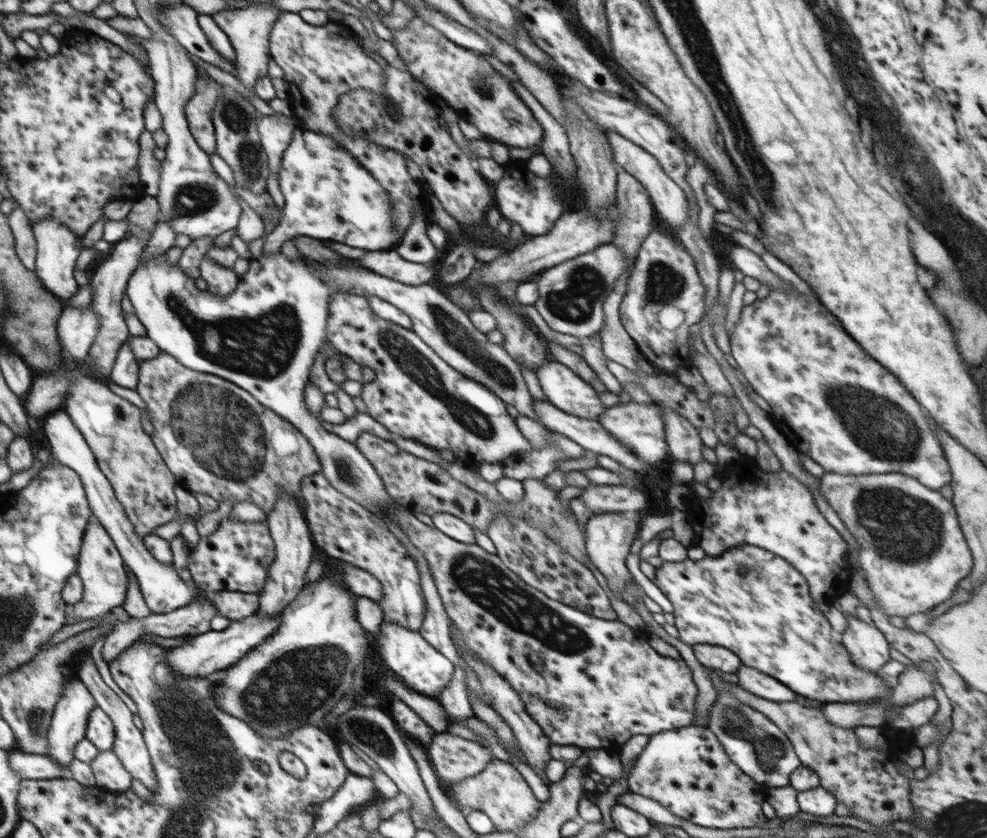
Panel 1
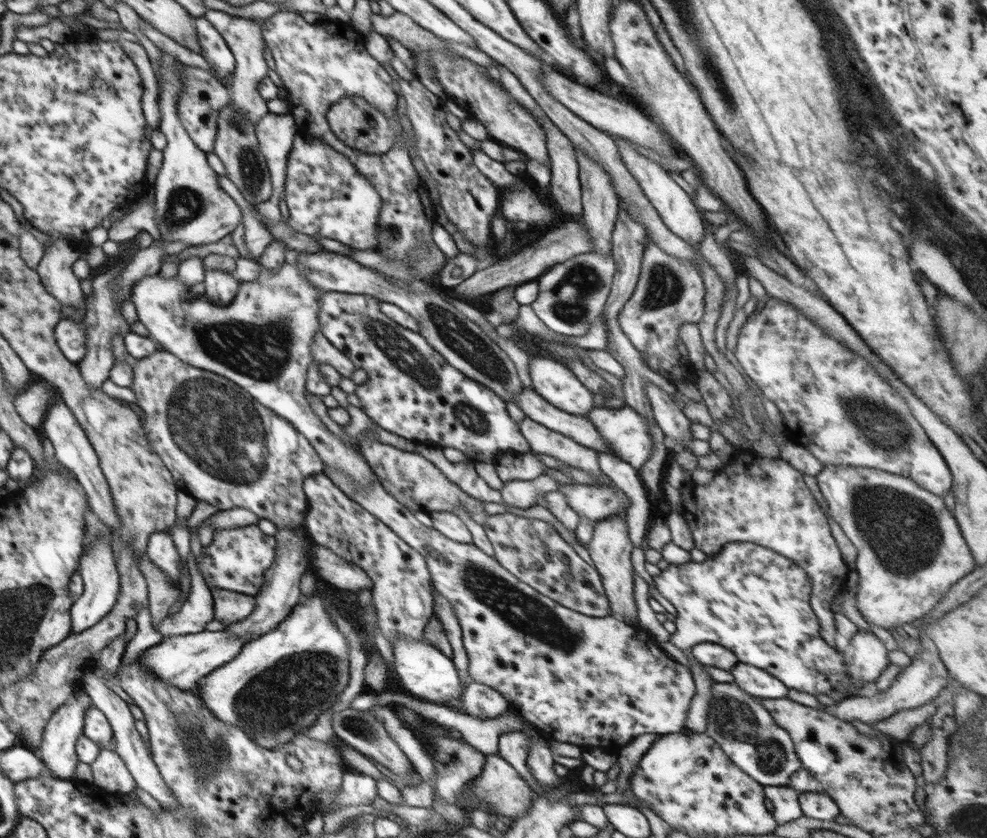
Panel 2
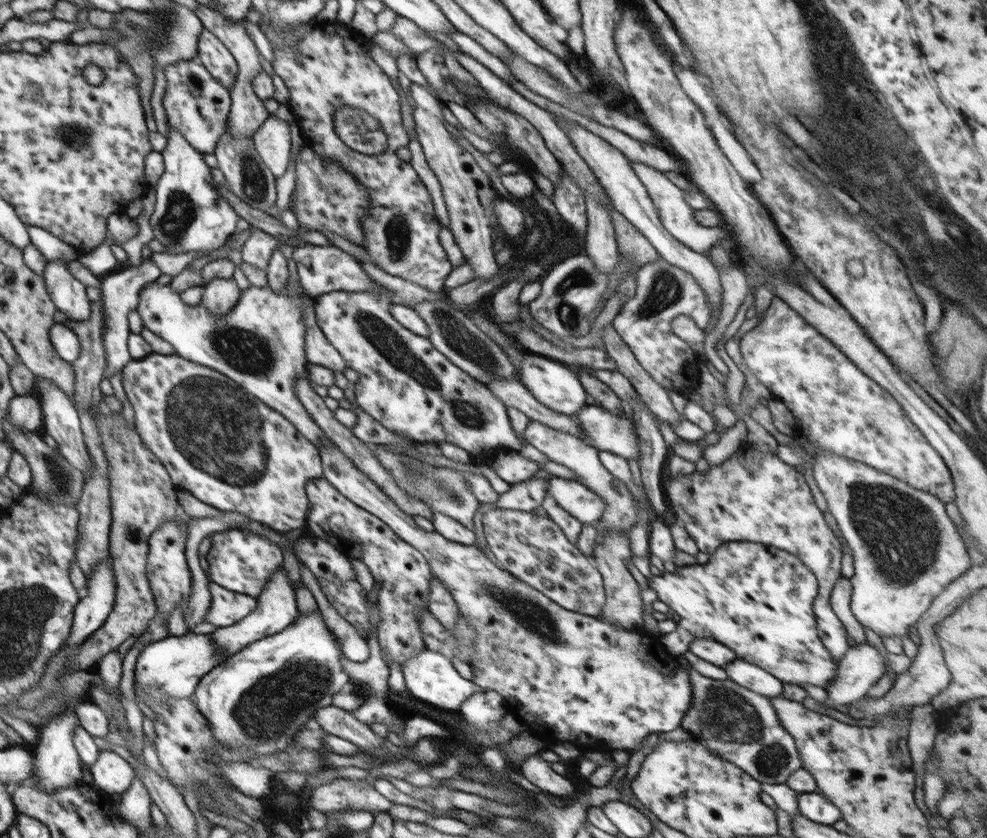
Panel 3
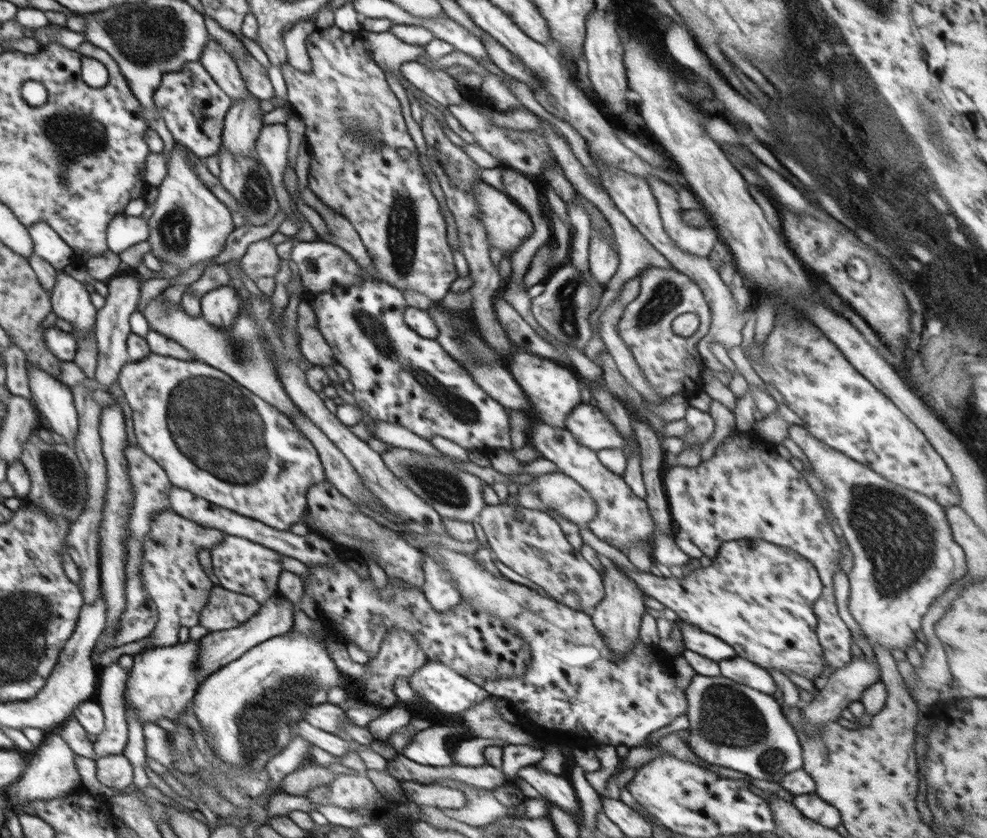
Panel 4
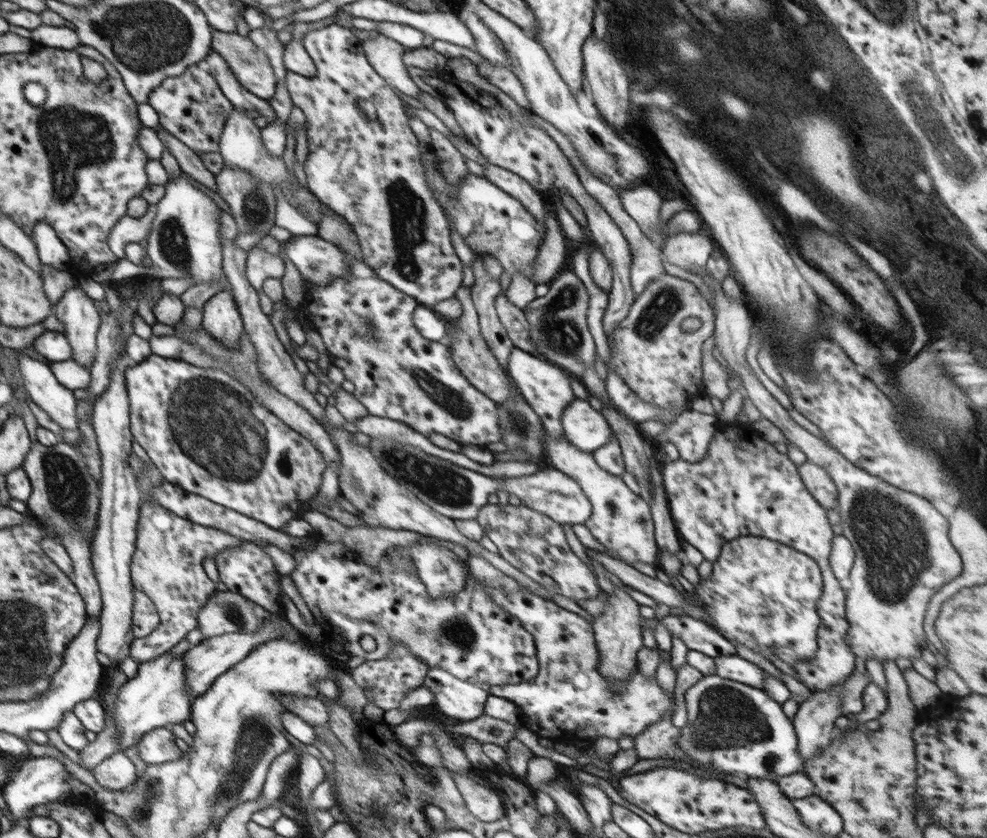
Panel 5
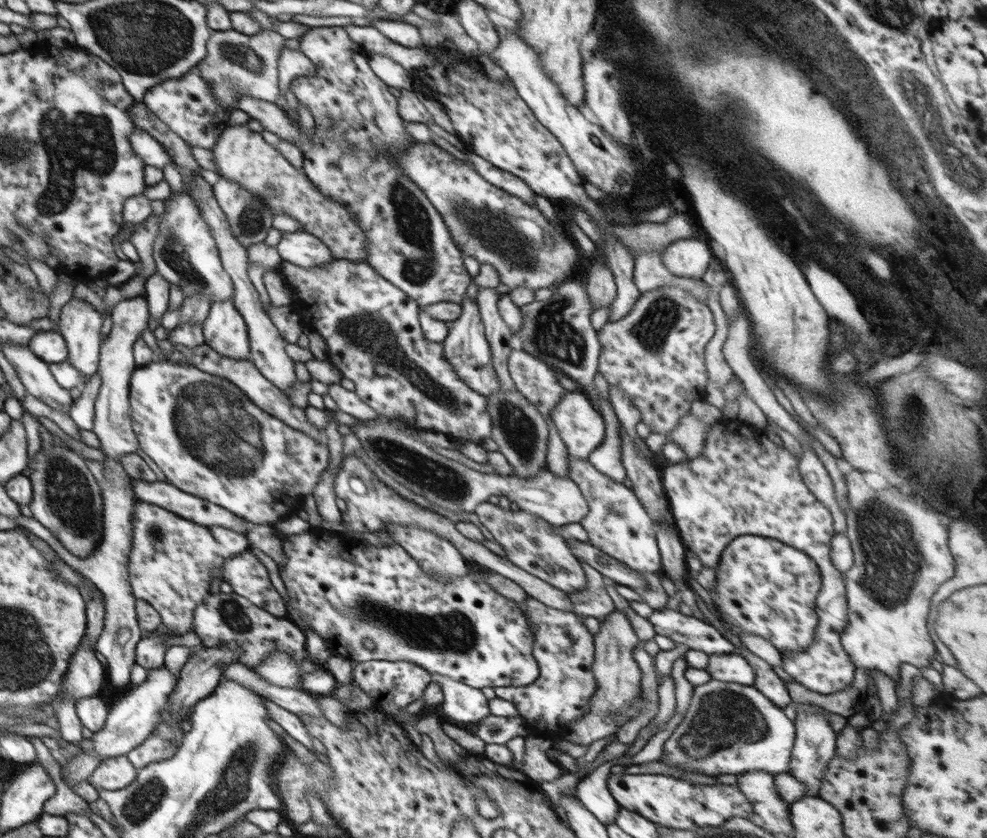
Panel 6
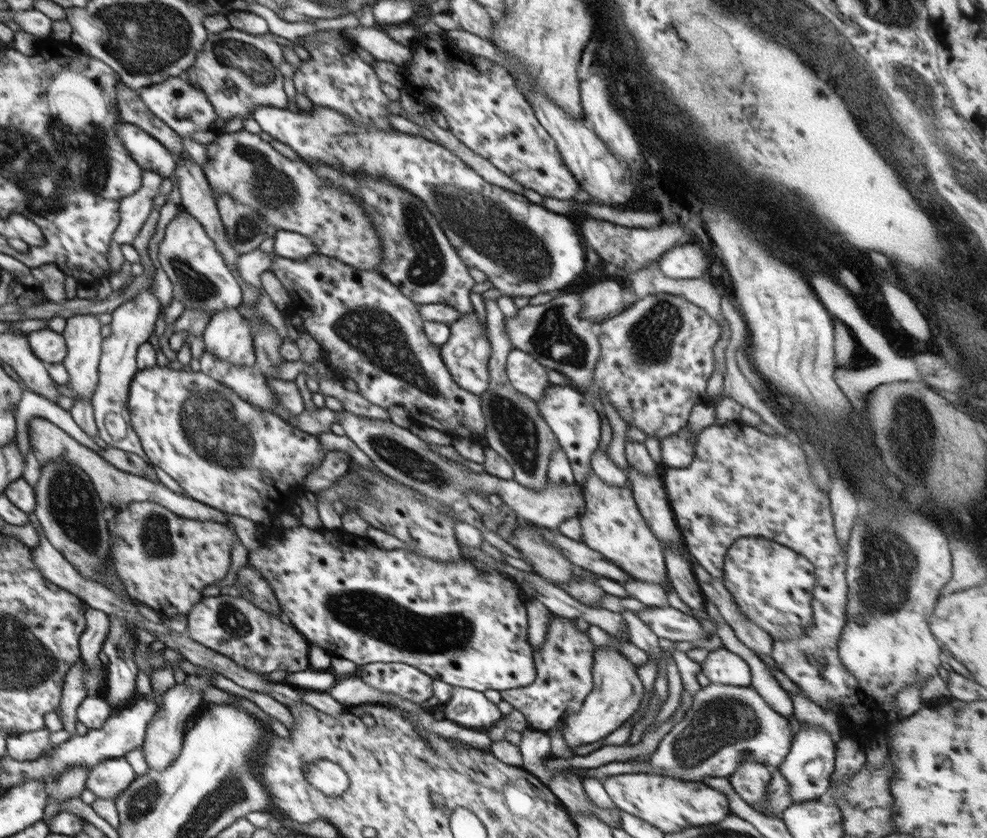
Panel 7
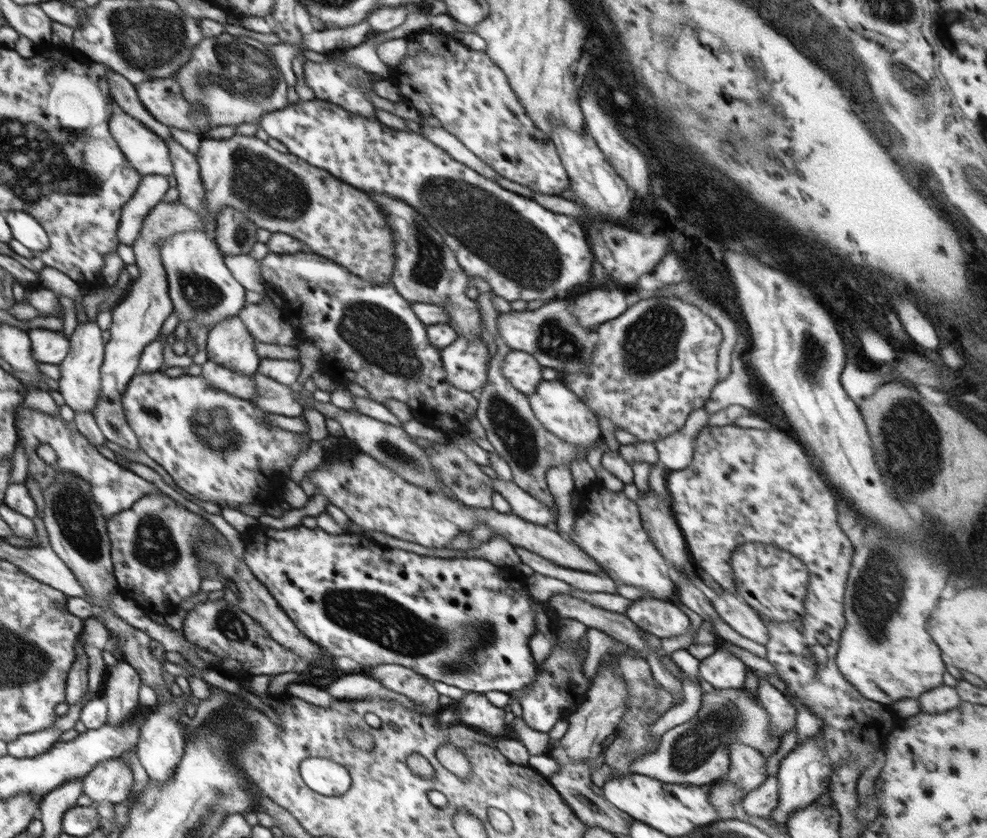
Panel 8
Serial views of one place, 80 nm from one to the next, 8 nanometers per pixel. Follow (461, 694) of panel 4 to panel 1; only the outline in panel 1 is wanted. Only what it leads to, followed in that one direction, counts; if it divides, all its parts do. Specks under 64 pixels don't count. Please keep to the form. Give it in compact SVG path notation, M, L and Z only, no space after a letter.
M383 620L379 636L375 638L375 650L392 673L400 676L400 679L416 693L425 697L438 698L438 695L448 687L455 666L435 650L435 648L422 638L419 632L408 630L403 626L392 624L392 620Z

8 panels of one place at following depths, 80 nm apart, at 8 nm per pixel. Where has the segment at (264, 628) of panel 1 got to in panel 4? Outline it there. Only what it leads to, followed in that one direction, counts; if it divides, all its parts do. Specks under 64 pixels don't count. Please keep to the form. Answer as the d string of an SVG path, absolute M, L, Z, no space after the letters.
M199 641L177 642L174 646L155 646L140 652L134 658L123 697L132 705L142 726L156 723L160 718L178 721L196 695L198 679Z

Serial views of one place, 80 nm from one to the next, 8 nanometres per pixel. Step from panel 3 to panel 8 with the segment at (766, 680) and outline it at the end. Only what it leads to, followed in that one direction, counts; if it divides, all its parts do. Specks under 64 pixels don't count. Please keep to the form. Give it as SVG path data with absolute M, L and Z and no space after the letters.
M718 648L714 655L700 661L700 679L715 689L742 689L746 684L744 662L726 649Z

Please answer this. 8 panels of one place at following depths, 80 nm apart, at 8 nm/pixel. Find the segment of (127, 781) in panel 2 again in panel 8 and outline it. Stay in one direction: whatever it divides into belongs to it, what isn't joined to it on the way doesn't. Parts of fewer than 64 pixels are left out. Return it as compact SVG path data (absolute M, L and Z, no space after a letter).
M117 758L100 761L81 779L83 794L94 804L123 803L132 791L133 770Z

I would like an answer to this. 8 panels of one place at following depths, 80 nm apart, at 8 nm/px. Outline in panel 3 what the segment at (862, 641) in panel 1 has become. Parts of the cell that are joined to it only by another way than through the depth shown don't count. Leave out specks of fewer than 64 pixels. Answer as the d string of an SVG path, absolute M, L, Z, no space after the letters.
M856 643L846 650L846 655L838 663L838 676L830 681L826 693L828 702L825 706L836 709L840 705L852 705L852 703L867 697L868 689L875 684L886 672L886 657L878 653L878 649L868 643Z

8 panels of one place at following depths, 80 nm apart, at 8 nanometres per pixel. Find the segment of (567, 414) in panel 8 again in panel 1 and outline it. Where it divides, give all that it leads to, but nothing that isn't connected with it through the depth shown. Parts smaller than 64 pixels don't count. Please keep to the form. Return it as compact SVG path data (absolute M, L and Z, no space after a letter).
M630 400L628 403L624 402L621 405L606 408L598 421L611 436L640 460L664 464L665 459L668 458L669 446L666 442L665 422L663 422L663 414L661 414L659 405L656 403L636 404Z

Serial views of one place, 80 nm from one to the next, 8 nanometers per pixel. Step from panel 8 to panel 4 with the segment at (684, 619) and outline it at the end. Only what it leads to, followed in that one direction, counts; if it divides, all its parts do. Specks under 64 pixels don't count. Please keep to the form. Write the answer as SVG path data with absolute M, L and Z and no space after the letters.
M678 622L681 633L683 634L683 642L688 650L708 658L713 662L720 663L720 660L730 660L737 657L732 646L720 640L717 636L702 630L696 625L688 625L687 622Z

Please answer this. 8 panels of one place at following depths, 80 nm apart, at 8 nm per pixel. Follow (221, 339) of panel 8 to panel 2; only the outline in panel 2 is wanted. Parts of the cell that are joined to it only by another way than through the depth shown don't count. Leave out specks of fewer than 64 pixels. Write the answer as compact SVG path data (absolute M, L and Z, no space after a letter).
M205 270L202 293L209 302L226 306L236 295L241 282L232 273L222 270Z

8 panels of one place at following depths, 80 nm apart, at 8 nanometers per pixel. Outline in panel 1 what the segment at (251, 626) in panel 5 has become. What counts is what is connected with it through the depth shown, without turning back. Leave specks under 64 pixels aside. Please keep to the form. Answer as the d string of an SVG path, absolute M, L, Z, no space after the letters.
M214 591L209 593L209 599L218 614L229 620L252 616L259 607L258 592Z

